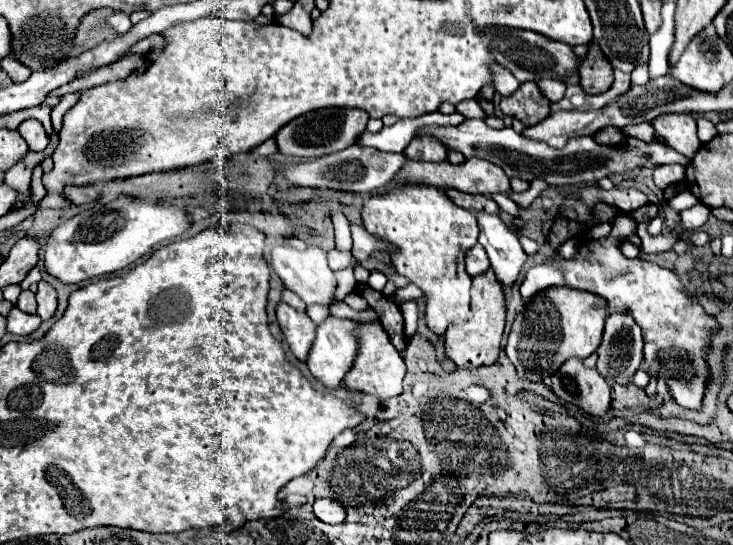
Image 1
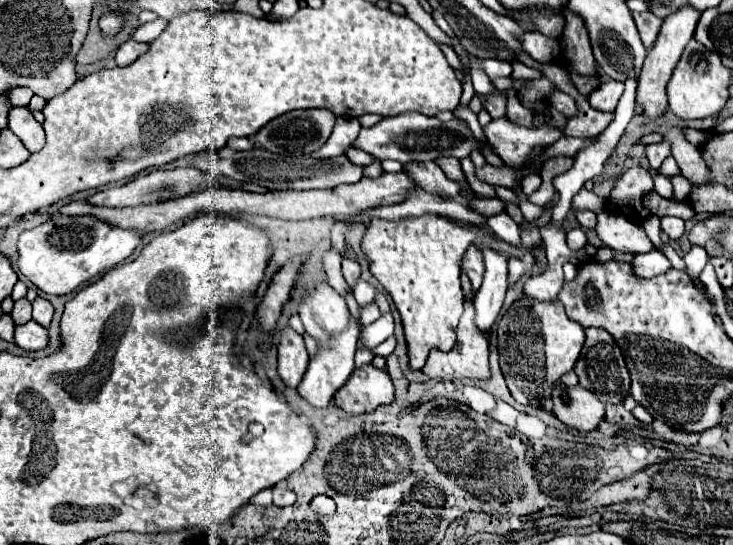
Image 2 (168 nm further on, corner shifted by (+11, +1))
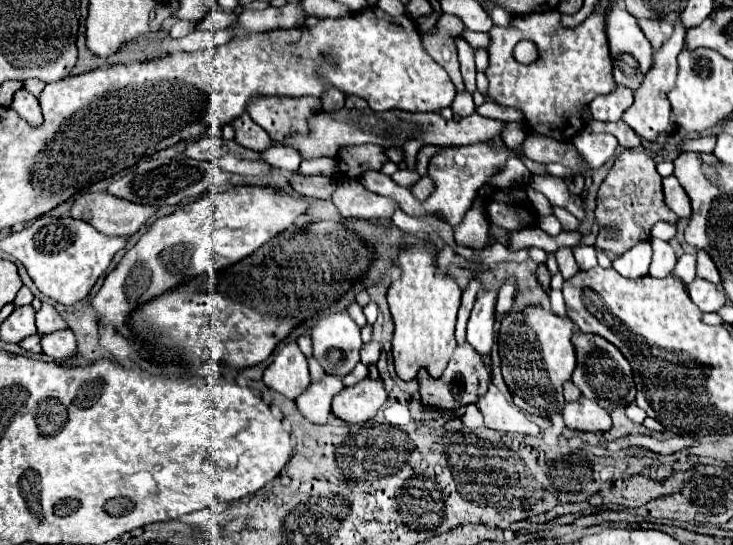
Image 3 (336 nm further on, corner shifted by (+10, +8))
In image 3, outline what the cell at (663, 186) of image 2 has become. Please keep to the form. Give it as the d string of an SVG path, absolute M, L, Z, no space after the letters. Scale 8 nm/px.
M676 176L664 178L664 198L666 198L666 206L670 210L674 210L674 214L678 218L688 218L690 216L690 212L692 212L690 198L688 198L686 190L682 188L682 184L678 182Z

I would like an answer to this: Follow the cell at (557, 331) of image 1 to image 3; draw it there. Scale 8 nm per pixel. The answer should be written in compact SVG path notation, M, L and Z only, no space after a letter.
M526 306L522 312L508 312L502 318L498 346L502 358L502 376L514 396L514 404L528 414L550 418L564 408L562 384L574 372L574 322L540 306Z

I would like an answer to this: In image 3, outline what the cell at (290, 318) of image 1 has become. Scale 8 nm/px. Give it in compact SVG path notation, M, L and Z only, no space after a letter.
M296 342L282 344L282 348L276 352L274 362L264 370L262 380L266 386L274 388L290 400L296 400L296 396L308 388L308 360Z

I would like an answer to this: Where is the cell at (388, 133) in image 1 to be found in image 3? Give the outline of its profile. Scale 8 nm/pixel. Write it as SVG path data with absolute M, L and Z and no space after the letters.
M278 144L270 146L268 150L264 150L262 158L268 164L272 164L274 168L280 168L282 172L294 172L300 166L300 162L304 160L298 150L288 148L288 146L278 146Z

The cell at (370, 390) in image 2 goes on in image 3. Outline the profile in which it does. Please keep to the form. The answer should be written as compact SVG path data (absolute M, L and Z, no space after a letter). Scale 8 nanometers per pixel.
M366 376L356 386L348 386L332 400L332 412L334 416L342 418L350 424L360 424L376 416L378 408L386 402L388 392L382 384L382 380L372 380Z

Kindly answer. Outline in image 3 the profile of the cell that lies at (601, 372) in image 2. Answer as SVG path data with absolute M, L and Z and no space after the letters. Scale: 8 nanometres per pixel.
M576 332L572 336L572 344L576 348L576 370L572 374L572 382L580 388L580 392L586 398L596 400L608 412L612 412L616 406L628 406L630 402L634 402L636 386L632 368L614 344L610 344L606 338L598 334L586 334L586 332Z

